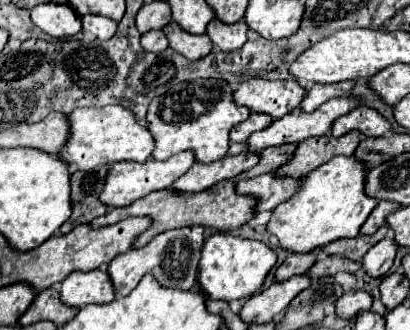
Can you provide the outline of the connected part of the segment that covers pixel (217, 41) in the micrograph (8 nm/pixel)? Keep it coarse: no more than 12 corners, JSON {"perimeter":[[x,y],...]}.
{"perimeter":[[218,18],[206,34],[218,50],[238,50],[248,40],[248,24],[224,24]]}

